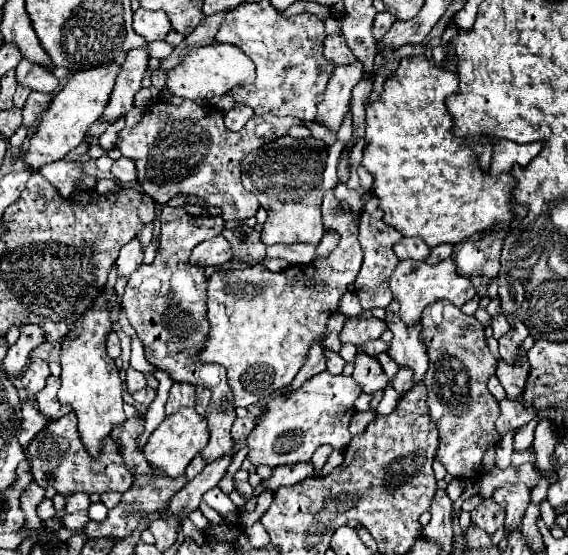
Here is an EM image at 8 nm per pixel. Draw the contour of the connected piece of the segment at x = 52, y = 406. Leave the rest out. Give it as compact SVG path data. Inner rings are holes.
M51 375L51 377L47 379L45 389L35 397L39 411L41 411L47 419L59 419L59 417L63 417L65 413L71 411L69 407L63 407L63 405L57 401L57 389L59 389L59 385L61 385L59 377L53 377L53 375Z

